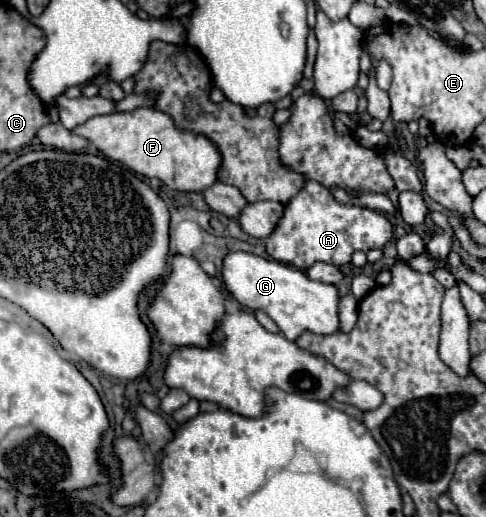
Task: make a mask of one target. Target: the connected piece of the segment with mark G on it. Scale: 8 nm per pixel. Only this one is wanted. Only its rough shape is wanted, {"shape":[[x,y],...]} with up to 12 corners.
{"shape":[[247,252],[223,260],[227,290],[287,340],[339,330],[337,286]]}

